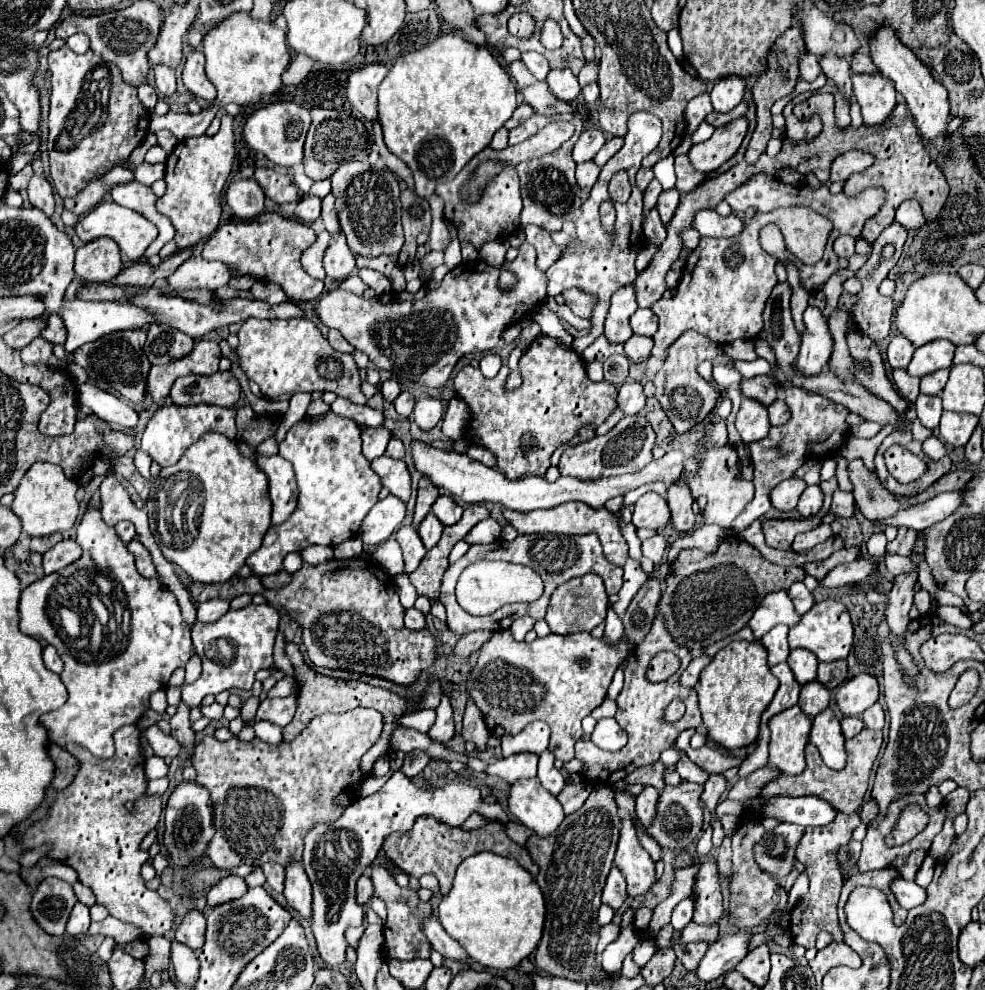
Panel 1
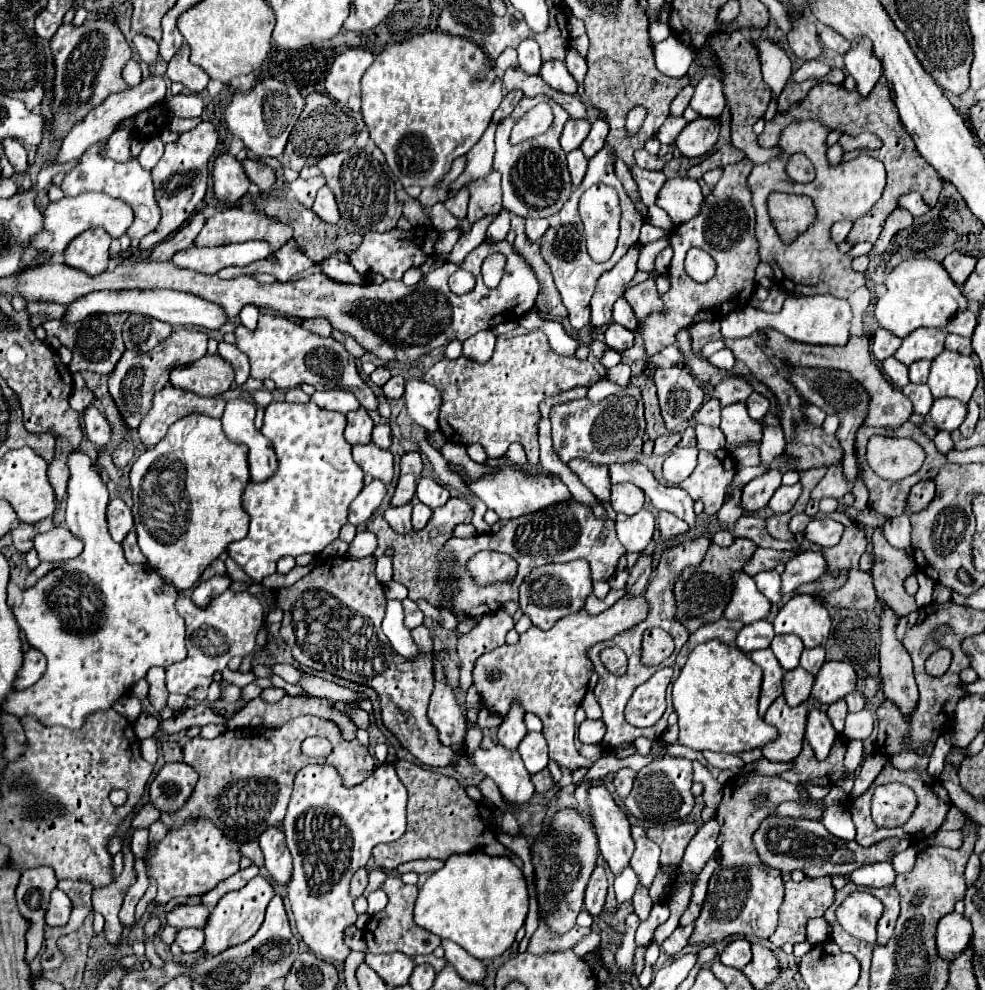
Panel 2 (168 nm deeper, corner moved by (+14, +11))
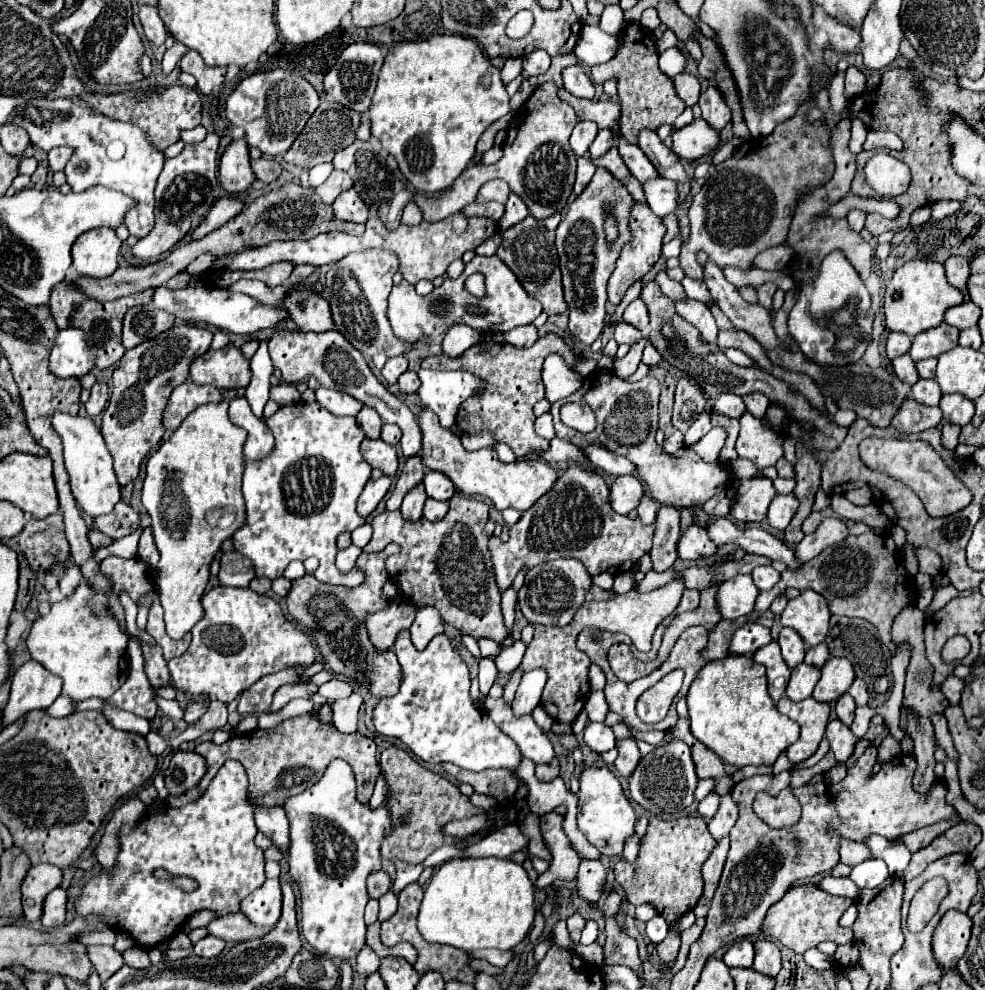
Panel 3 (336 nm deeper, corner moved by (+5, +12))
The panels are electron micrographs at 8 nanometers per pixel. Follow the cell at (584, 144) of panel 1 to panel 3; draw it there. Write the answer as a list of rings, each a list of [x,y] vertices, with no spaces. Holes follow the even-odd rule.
[[[579,121],[571,133],[571,147],[575,151],[577,157],[583,157],[587,155],[589,151],[589,145],[593,143],[593,139],[597,137],[599,129],[593,121]]]

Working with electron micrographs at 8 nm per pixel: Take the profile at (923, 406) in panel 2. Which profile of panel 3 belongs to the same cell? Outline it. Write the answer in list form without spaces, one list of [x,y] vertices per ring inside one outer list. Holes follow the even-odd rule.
[[[919,379],[911,389],[913,399],[917,399],[923,405],[939,405],[941,401],[941,389],[935,379]]]

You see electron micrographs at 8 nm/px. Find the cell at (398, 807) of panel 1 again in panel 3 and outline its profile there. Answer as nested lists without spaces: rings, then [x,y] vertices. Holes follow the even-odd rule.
[[[335,759],[325,775],[307,791],[293,795],[283,805],[287,819],[289,819],[289,873],[295,879],[299,891],[301,891],[301,929],[309,945],[327,957],[339,957],[339,959],[353,959],[365,945],[365,921],[363,921],[363,909],[369,901],[367,895],[367,877],[373,871],[381,871],[381,837],[389,835],[389,811],[385,805],[377,807],[375,811],[369,809],[369,805],[361,805],[355,797],[355,779],[349,763]]]

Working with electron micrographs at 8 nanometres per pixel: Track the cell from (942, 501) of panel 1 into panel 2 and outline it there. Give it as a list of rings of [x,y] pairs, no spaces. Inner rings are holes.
[[[814,518],[806,526],[806,538],[820,544],[820,546],[836,546],[844,534],[844,524],[832,520],[832,518]]]

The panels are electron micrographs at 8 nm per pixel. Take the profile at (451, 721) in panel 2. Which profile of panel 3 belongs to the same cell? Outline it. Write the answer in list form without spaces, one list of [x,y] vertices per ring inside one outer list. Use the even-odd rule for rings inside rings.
[[[403,631],[401,637],[397,637],[395,647],[403,677],[401,687],[395,695],[379,699],[379,703],[373,709],[373,725],[379,735],[395,737],[403,741],[419,759],[427,763],[453,763],[467,771],[483,771],[491,767],[507,767],[515,771],[515,767],[521,761],[521,753],[517,751],[517,745],[489,719],[487,711],[477,707],[469,695],[469,669],[465,661],[459,657],[457,649],[451,645],[447,635],[437,635],[433,643],[425,651],[417,651],[409,639],[409,631]]]

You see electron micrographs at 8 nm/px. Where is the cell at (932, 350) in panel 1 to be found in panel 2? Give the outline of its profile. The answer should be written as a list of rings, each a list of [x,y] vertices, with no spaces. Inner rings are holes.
[[[918,328],[904,338],[894,356],[906,366],[924,358],[934,360],[944,350],[944,338],[946,334],[940,328]]]

